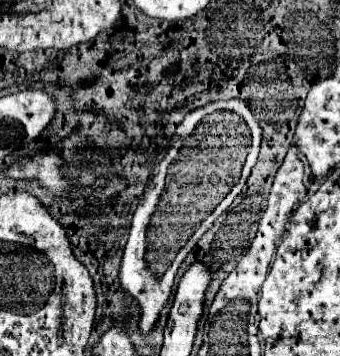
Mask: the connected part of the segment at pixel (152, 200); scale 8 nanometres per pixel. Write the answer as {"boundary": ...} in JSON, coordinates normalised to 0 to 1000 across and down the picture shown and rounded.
{"boundary":[[[641,281],[624,292],[606,292],[600,303],[565,309],[518,360],[518,376],[506,399],[494,404],[488,427],[471,433],[459,461],[447,466],[441,506],[424,528],[424,545],[412,556],[412,573],[394,596],[382,663],[365,697],[365,719],[353,736],[347,764],[347,798],[353,815],[394,837],[412,865],[412,899],[406,899],[406,933],[441,938],[471,893],[471,876],[494,854],[506,831],[506,798],[512,775],[541,736],[541,725],[565,708],[565,697],[582,685],[582,674],[618,646],[629,618],[671,590],[671,579],[688,567],[688,556],[712,539],[712,522],[724,517],[741,466],[759,444],[771,365],[753,343],[753,331],[735,320],[729,298],[712,281]]]}

